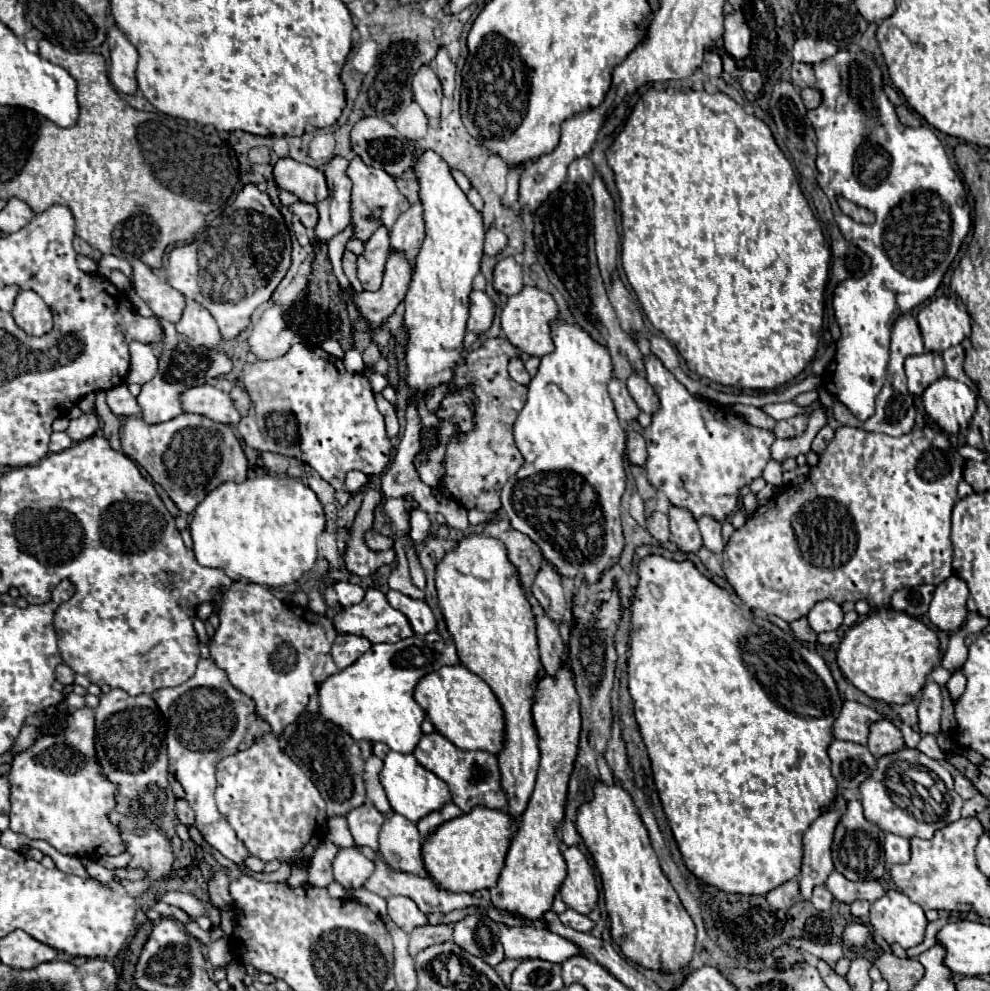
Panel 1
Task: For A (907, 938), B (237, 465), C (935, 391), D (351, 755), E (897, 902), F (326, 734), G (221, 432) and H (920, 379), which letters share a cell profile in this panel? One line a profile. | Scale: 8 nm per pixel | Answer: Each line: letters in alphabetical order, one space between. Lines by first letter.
A E
B G
C
D F
H

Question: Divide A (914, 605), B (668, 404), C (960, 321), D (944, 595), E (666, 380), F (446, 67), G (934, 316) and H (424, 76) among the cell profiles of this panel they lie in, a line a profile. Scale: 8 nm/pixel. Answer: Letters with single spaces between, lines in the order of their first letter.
A
B E
C G
D
F
H

